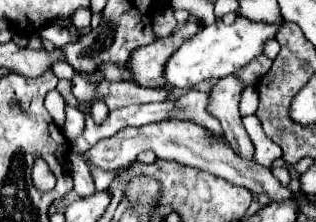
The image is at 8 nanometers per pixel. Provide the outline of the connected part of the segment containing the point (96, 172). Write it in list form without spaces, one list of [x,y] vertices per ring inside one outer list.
[[[83,154],[83,160],[85,160],[85,162],[87,162],[87,165],[90,169],[92,178],[95,183],[95,188],[96,188],[96,190],[99,190],[99,191],[106,190],[116,175],[118,175],[128,169],[128,167],[122,167],[115,171],[103,170],[99,167],[95,167],[90,162],[88,162],[87,156],[85,156],[85,154]]]

